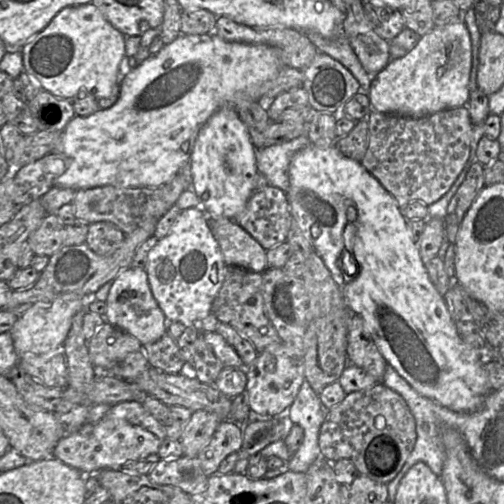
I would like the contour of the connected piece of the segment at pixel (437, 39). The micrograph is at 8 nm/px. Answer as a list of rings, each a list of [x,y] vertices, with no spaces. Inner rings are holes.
[[[460,20],[436,27],[421,36],[403,57],[392,59],[377,73],[369,89],[371,110],[420,118],[444,109],[466,106],[470,97],[472,45],[469,31]]]

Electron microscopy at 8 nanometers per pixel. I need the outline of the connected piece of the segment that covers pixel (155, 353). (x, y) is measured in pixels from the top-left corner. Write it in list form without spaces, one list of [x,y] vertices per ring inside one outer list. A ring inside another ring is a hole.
[[[168,333],[154,343],[143,346],[149,365],[170,374],[186,372],[186,363]]]

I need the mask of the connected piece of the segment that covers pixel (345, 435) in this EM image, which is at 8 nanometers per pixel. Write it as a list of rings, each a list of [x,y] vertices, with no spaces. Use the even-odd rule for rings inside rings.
[[[382,383],[346,394],[343,401],[327,411],[321,425],[321,456],[333,463],[349,459],[358,472],[369,479],[387,484],[403,467],[416,442],[415,419],[400,394]]]

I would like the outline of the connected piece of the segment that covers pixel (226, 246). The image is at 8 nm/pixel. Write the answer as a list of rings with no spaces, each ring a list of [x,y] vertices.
[[[203,211],[203,215],[212,226],[212,233],[218,241],[225,264],[234,265],[254,272],[264,272],[267,269],[266,250],[238,223],[234,220],[211,216],[209,212]]]

